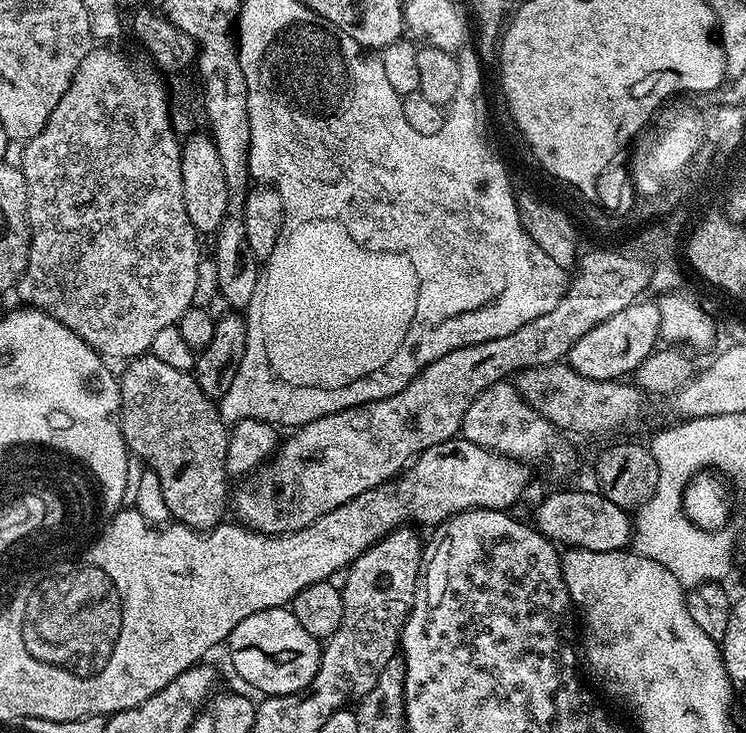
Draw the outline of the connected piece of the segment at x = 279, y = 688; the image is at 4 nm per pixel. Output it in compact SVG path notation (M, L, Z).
M291 607L267 608L250 618L242 618L228 635L226 649L232 659L232 668L252 688L257 688L264 696L285 696L291 692L303 692L305 686L314 678L320 669L321 641L316 640L302 627L302 622L294 618Z

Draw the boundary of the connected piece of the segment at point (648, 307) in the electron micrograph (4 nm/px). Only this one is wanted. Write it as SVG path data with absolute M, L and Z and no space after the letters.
M648 298L626 306L626 310L618 310L606 322L598 322L574 346L570 346L566 363L582 378L598 378L599 380L619 380L628 378L635 373L636 368L655 352L660 340L660 305L648 301Z

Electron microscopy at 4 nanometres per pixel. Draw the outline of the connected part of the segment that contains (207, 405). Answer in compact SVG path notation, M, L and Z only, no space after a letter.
M150 354L135 357L123 365L124 373L119 373L120 382L120 429L124 435L124 442L128 446L129 453L140 460L145 460L147 467L158 474L158 482L162 490L162 498L166 502L166 510L169 517L177 524L184 524L188 528L195 528L197 532L208 532L211 528L217 528L225 519L224 503L227 505L230 500L230 477L226 470L226 454L228 453L228 433L226 421L220 416L220 409L217 401L212 400L198 386L195 375L192 372L174 370L174 366L166 366L159 358L154 358Z

